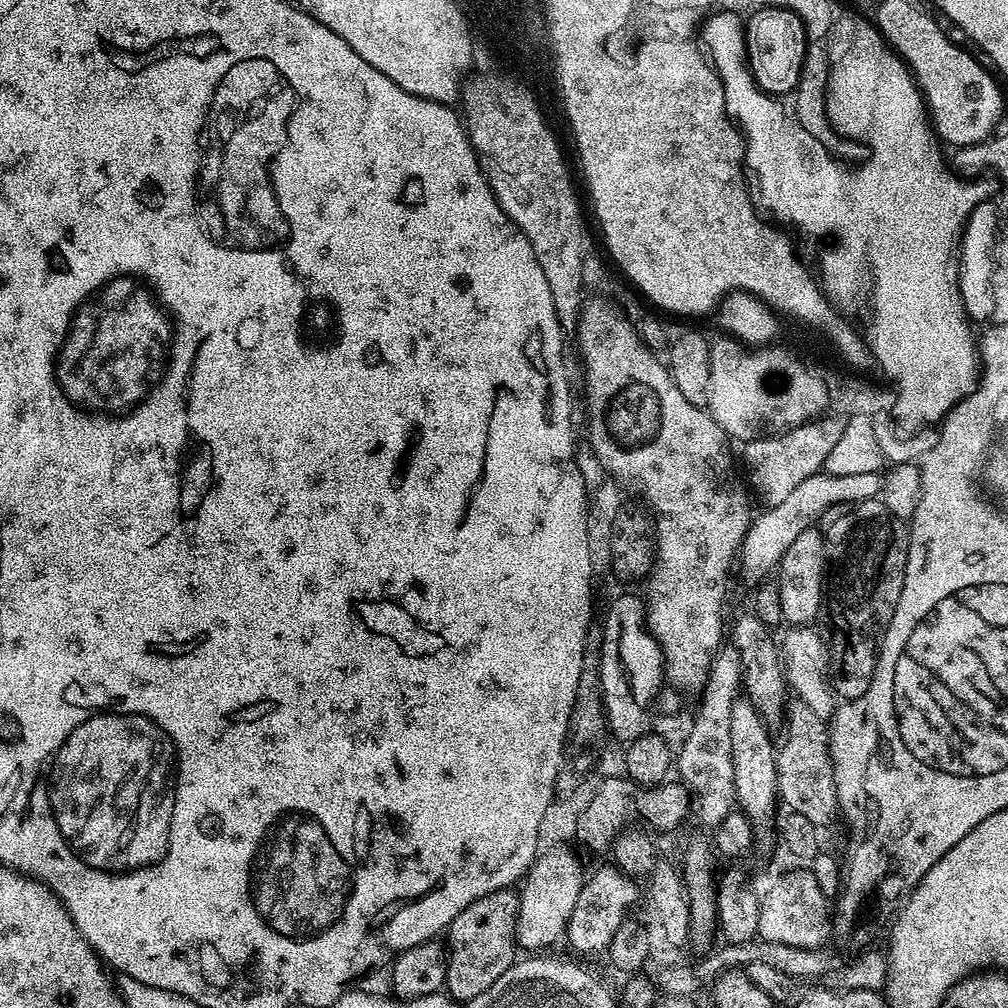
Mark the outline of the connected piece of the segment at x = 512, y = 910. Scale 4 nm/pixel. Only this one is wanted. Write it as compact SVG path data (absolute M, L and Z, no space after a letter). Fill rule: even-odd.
M503 888L470 902L458 918L449 922L446 929L446 959L448 969L444 988L453 1001L467 1002L486 994L506 970L518 959L516 923L520 913L520 898L512 888ZM517 952L517 953L516 953Z

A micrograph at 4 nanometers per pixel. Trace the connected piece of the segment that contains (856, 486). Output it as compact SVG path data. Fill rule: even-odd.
M820 472L815 476L806 478L798 483L793 491L782 502L772 507L765 507L761 516L751 521L748 525L748 533L744 536L744 543L738 551L738 568L744 571L744 576L756 586L779 565L784 552L802 534L802 530L813 527L819 516L823 517L828 509L837 504L849 504L850 502L862 502L874 500L881 495L882 476L880 472L870 474L844 474L842 476L830 476Z

